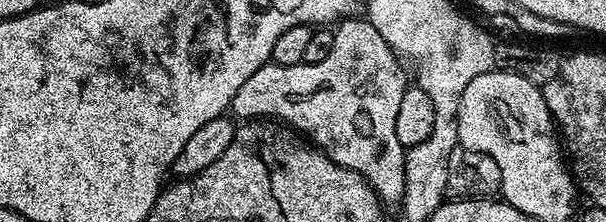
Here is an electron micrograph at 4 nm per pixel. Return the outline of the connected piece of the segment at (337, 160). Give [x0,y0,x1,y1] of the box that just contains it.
[230,17,409,206]

